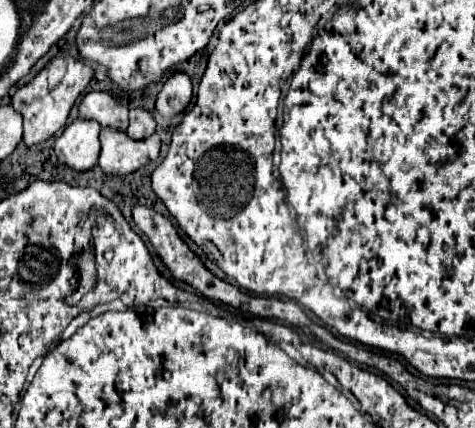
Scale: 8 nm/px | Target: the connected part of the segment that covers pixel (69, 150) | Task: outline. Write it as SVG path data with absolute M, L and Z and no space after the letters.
M78 118L56 138L54 150L60 162L74 170L90 170L100 154L100 124Z

